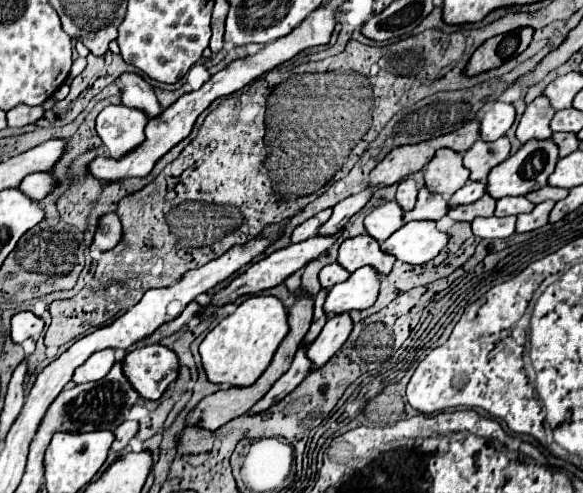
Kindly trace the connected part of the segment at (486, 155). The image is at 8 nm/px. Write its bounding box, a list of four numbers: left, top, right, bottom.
[463,136,511,182]

